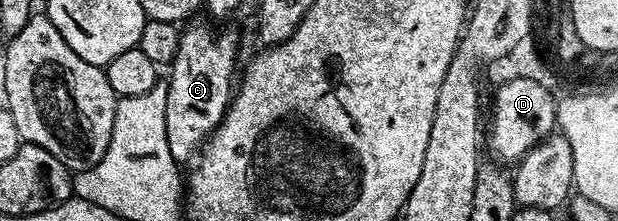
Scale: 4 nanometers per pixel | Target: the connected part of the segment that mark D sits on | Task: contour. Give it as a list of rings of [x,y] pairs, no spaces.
[[[531,78],[507,81],[495,92],[493,117],[489,122],[487,120],[487,148],[498,156],[498,161],[518,162],[554,131],[557,123],[555,96],[552,91],[544,89],[539,82],[532,81]]]

